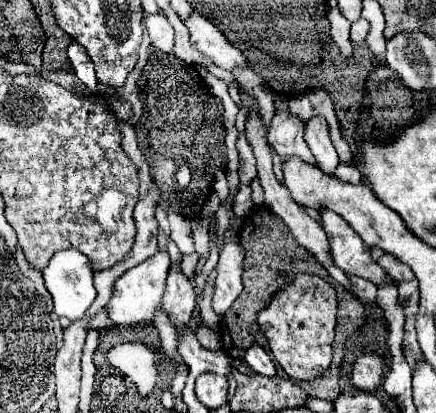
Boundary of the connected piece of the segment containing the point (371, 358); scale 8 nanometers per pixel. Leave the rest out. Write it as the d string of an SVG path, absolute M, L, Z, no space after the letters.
M364 350L358 354L354 366L352 366L352 382L356 388L374 392L382 384L384 376L384 356L376 350Z

